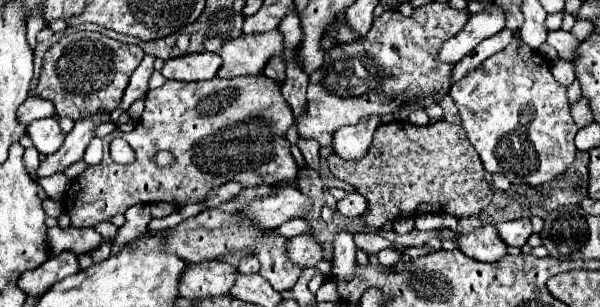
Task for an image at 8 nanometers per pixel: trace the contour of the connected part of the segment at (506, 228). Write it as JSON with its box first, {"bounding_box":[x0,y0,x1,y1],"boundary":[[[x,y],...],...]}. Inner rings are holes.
{"bounding_box":[497,219,533,247],"boundary":[[[517,219],[517,221],[499,223],[499,225],[497,225],[497,231],[499,231],[501,239],[503,239],[507,245],[523,247],[523,245],[527,243],[527,239],[531,237],[533,227],[531,227],[531,221],[529,221],[529,219]]]}

